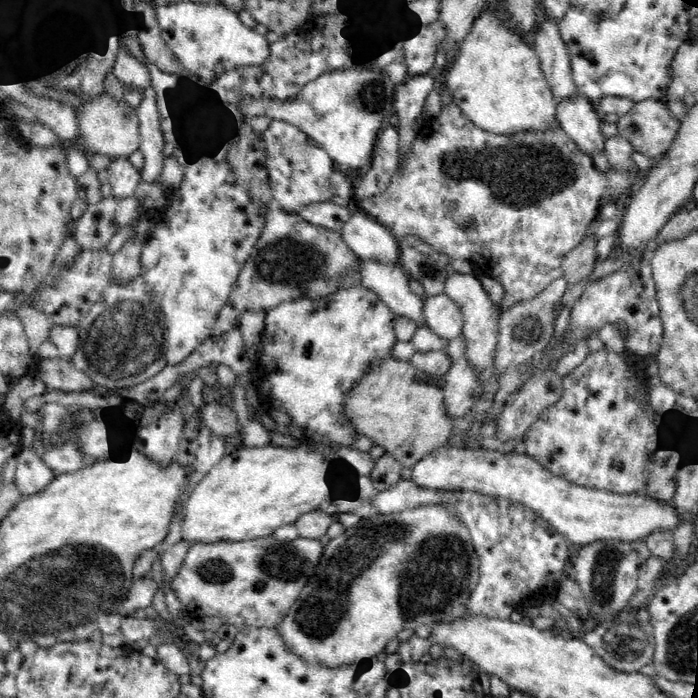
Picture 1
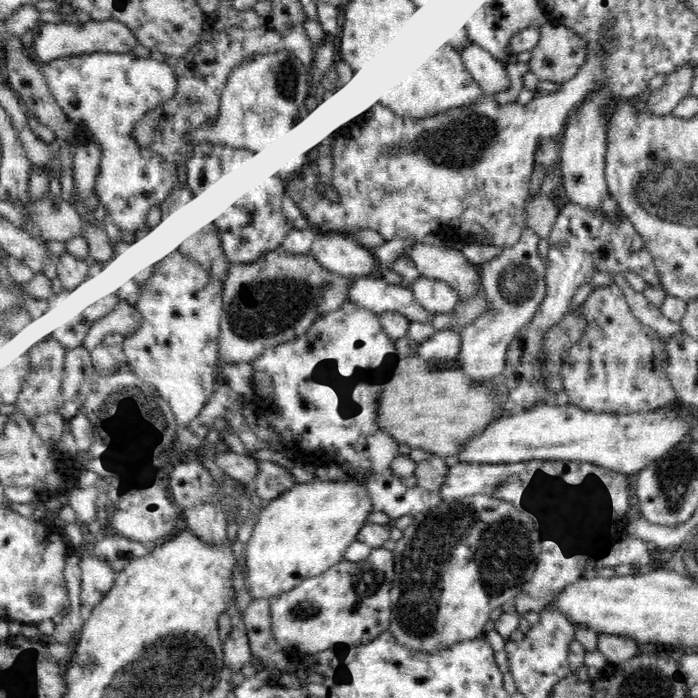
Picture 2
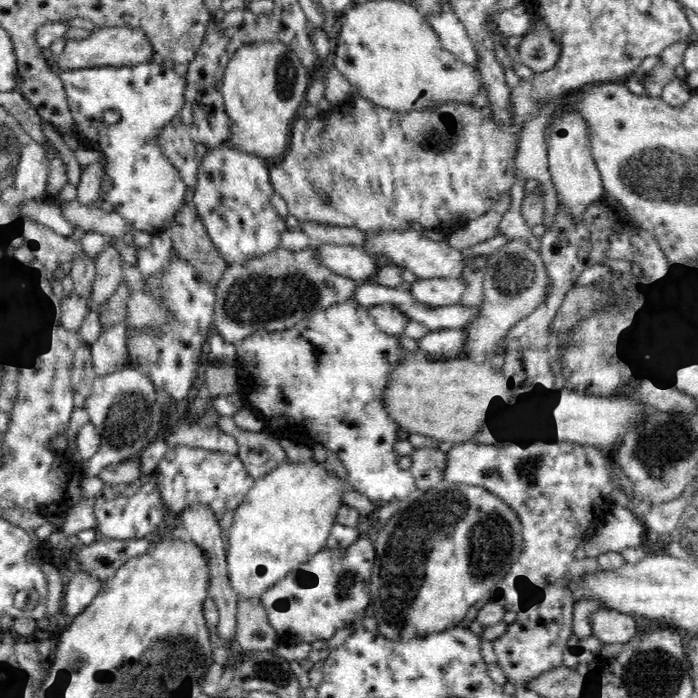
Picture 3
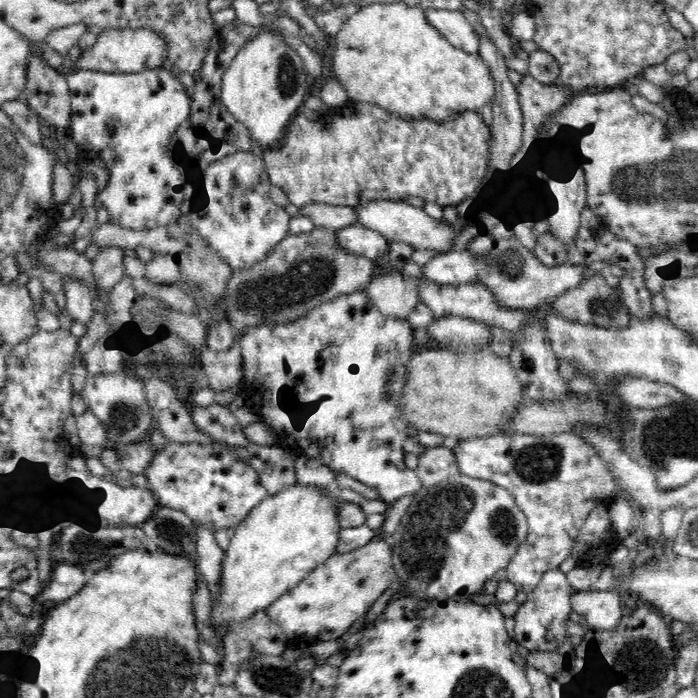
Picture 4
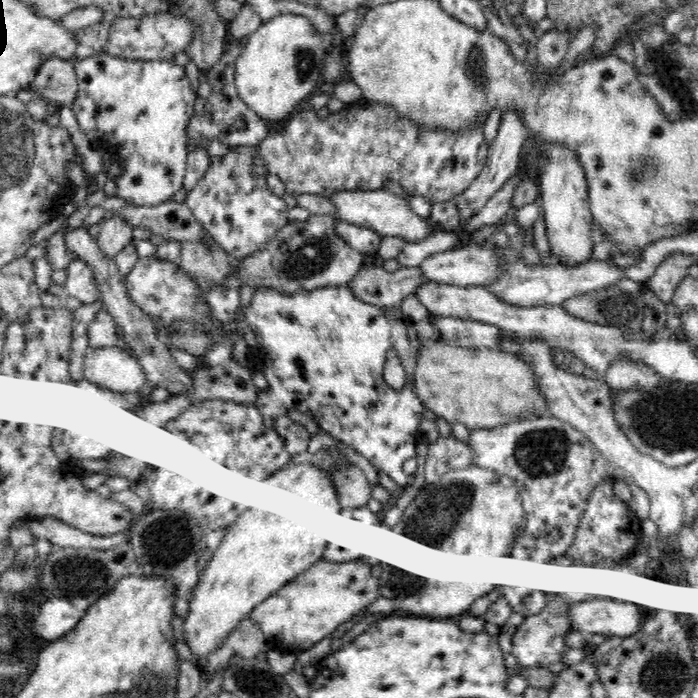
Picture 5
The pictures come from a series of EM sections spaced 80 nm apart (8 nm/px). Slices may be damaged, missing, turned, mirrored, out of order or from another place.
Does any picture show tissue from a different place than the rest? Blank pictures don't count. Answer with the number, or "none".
none

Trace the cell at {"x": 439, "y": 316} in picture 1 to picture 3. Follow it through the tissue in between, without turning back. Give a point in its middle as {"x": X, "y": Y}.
{"x": 436, "y": 293}

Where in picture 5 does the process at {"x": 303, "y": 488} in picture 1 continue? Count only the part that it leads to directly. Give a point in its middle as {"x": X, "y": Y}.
{"x": 282, "y": 536}

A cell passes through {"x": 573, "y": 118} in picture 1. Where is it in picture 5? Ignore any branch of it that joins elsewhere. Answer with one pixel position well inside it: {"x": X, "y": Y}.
{"x": 466, "y": 9}

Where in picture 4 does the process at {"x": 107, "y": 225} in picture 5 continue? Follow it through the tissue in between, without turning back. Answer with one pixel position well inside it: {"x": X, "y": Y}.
{"x": 109, "y": 270}

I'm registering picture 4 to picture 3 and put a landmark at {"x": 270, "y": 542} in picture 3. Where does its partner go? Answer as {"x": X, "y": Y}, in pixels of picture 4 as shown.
{"x": 277, "y": 555}

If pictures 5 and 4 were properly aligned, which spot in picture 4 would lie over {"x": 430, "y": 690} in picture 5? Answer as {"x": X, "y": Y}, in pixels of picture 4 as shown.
{"x": 452, "y": 656}

